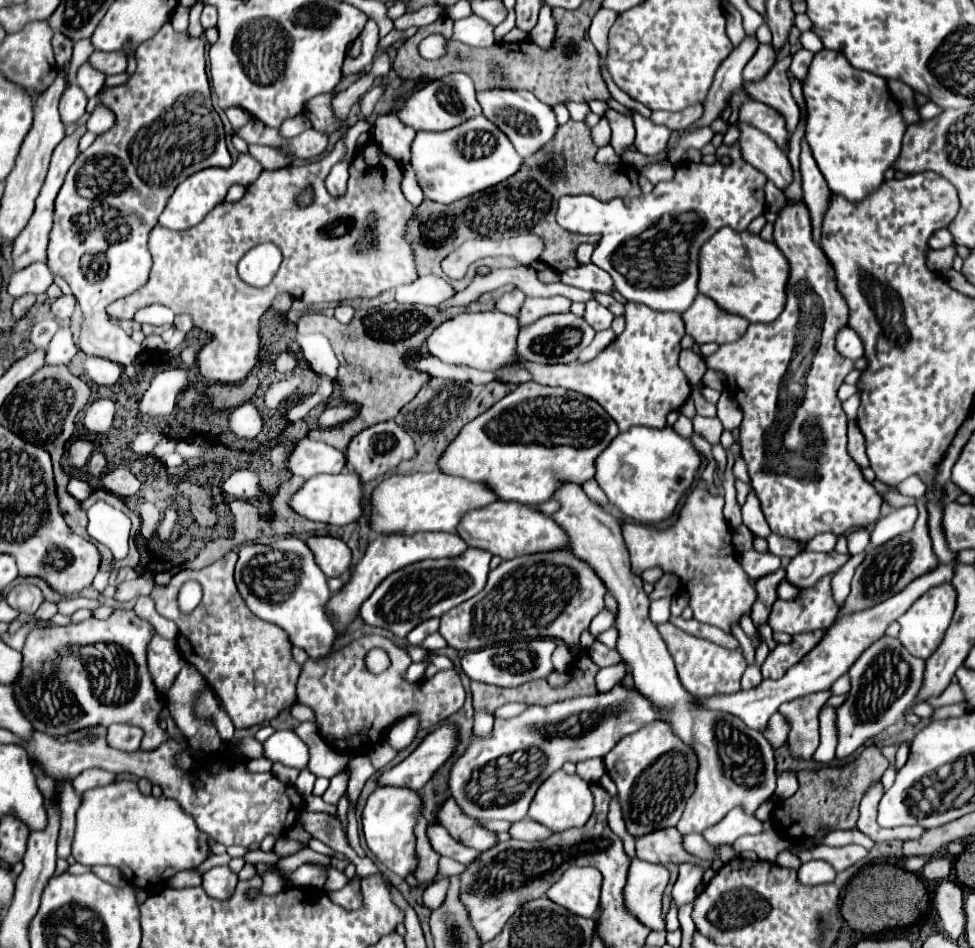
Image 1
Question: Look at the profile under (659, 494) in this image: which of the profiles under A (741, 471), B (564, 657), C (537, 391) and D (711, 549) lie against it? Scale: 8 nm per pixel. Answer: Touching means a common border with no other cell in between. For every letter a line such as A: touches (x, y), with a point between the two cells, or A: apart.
A: apart
B: apart
C: touches (601, 453)
D: touches (641, 523)

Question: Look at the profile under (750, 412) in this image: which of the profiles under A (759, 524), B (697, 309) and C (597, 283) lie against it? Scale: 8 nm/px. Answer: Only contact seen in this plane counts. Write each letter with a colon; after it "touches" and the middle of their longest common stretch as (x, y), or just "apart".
A: touches (762, 511)
B: touches (739, 338)
C: apart

